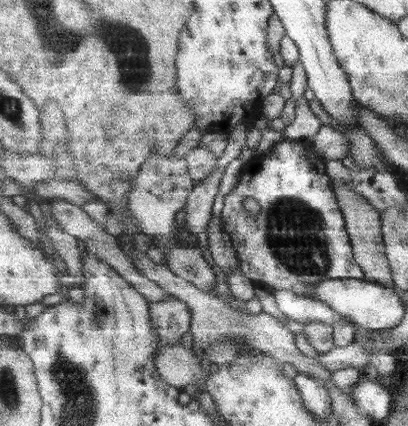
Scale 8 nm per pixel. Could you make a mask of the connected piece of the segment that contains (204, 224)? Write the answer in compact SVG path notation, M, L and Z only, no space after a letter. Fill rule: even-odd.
M215 169L205 180L194 185L184 209L186 212L184 222L189 232L193 234L208 232L213 216L213 204L221 180L223 180L223 172Z

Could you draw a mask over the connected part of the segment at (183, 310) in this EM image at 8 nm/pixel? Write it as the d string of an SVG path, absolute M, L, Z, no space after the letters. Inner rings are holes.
M177 297L150 303L152 323L167 345L177 345L192 327L192 311Z

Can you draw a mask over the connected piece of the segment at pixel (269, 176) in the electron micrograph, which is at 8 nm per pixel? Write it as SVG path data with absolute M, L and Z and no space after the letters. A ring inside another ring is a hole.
M283 139L261 160L240 173L239 183L224 198L220 219L232 235L240 260L240 269L257 285L268 290L290 290L312 296L314 286L327 279L364 280L366 274L355 260L354 248L346 227L346 218L334 191L333 178L328 174L327 160L317 156L309 141ZM254 199L261 207L257 216L245 210L245 200Z

